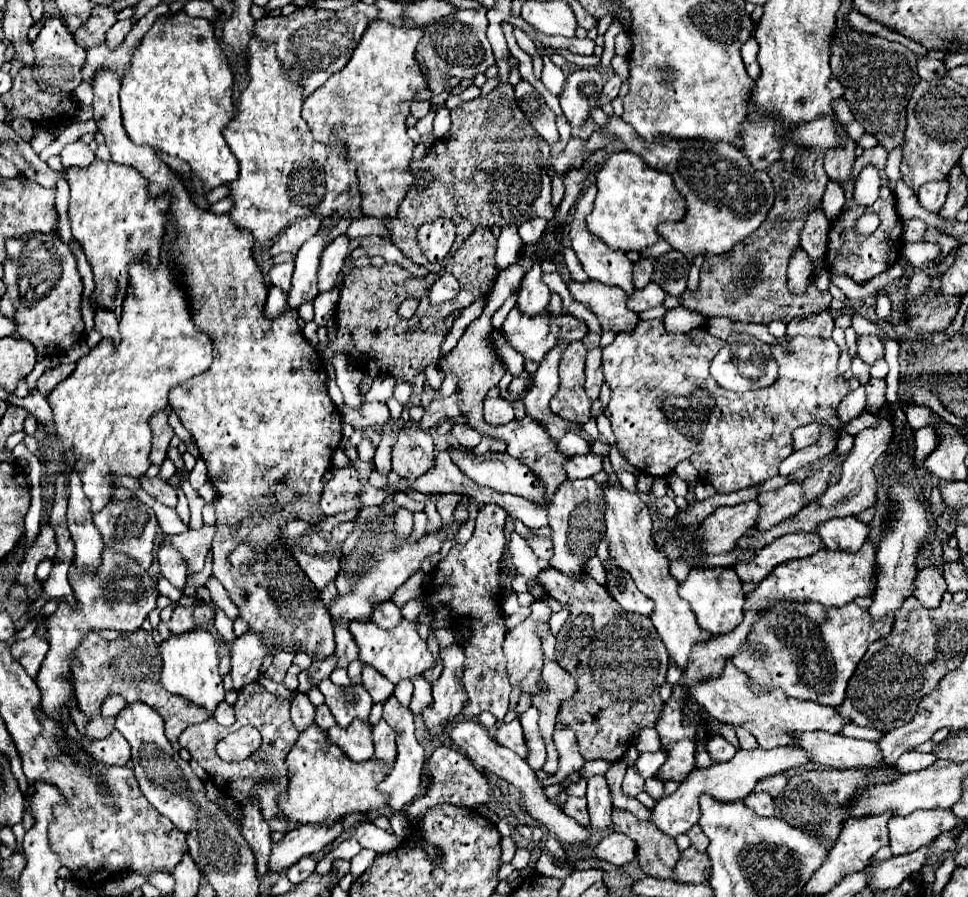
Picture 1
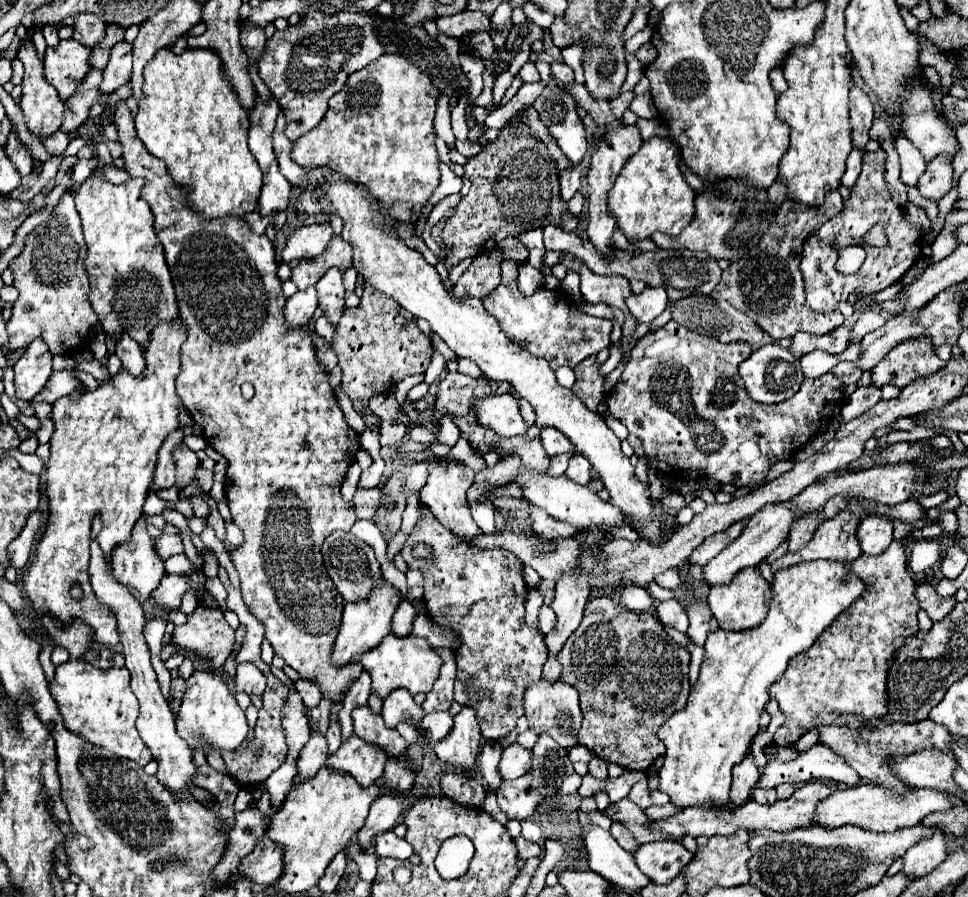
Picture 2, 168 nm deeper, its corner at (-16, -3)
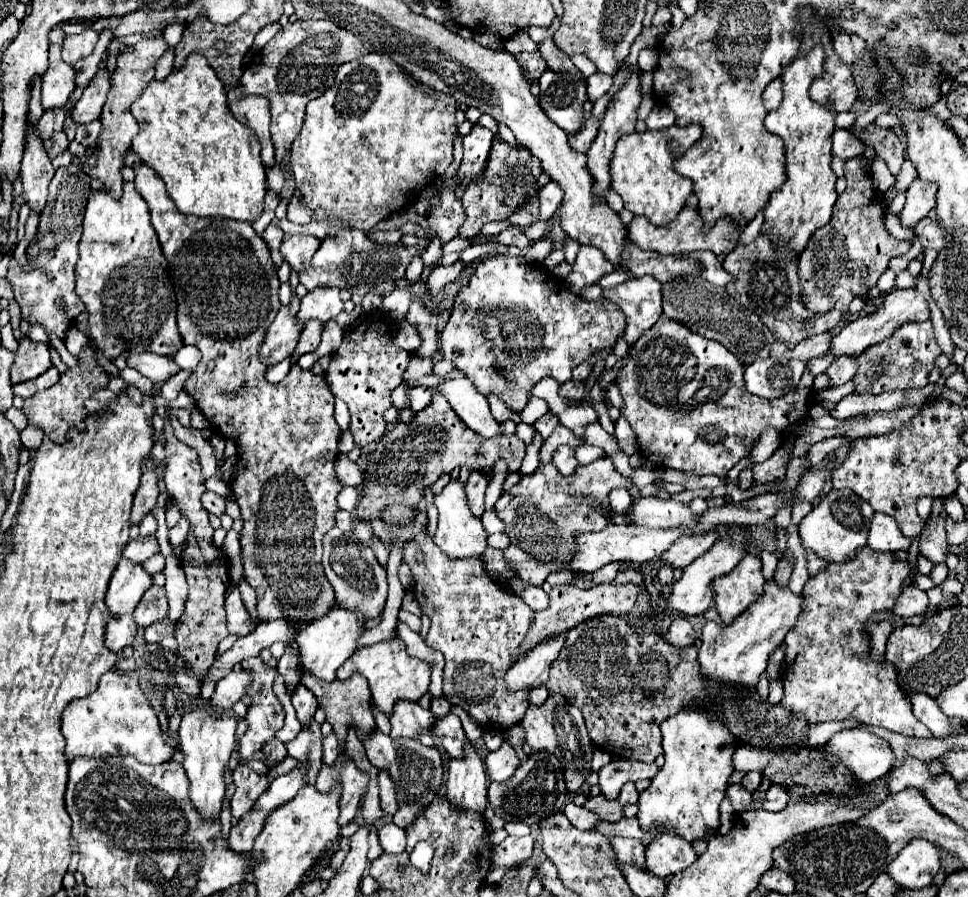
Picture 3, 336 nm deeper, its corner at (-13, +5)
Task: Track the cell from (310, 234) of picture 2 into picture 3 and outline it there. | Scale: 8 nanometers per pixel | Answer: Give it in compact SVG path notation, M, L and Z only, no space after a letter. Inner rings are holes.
M313 235L283 237L281 255L291 265L291 271L301 273L301 269L307 269L311 265L313 253L319 249L319 245L321 245L321 241Z

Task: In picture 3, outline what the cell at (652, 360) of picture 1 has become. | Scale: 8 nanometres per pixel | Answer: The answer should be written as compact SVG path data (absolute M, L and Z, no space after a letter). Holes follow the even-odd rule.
M661 317L649 331L645 331L641 335L641 339L631 347L629 351L629 361L621 367L619 375L617 375L617 387L621 391L621 397L623 397L623 417L629 421L633 433L637 435L637 447L639 451L647 457L647 461L651 461L653 465L657 467L665 467L665 469L675 469L675 471L691 471L691 473L697 473L697 475L727 475L729 469L733 465L737 465L741 459L749 457L749 451L751 447L755 445L755 441L759 439L761 431L765 427L775 427L777 431L789 431L793 425L799 425L807 419L809 415L809 395L811 395L811 389L801 389L801 391L793 391L793 393L787 393L785 397L779 397L779 399L759 399L751 393L745 391L745 379L743 379L743 365L737 361L737 357L725 349L721 343L717 341L711 341L711 339L705 339L701 337L699 333L693 333L691 329L687 329L685 325L673 321L673 319L667 319L667 317Z

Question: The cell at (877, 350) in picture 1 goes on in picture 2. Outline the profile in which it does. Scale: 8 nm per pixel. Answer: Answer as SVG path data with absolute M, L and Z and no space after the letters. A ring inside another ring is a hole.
M918 337L896 345L874 369L872 369L872 385L882 387L886 383L904 387L910 381L930 375L942 369L944 361L940 361L928 337Z

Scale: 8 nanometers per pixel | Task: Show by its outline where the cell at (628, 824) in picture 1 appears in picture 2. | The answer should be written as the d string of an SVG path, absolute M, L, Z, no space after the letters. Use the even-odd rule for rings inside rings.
M622 799L618 803L612 803L604 813L608 813L608 817L612 821L624 821L624 825L632 831L632 835L636 837L638 843L648 843L648 841L670 841L670 837L656 837L656 833L652 833L652 829L648 829L648 825L652 823L644 809L640 809L636 803L632 803L630 799Z

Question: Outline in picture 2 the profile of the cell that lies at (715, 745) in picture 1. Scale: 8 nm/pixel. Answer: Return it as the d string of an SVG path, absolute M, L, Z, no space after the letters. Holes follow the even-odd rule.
M748 753L744 757L744 761L740 761L740 765L734 765L732 769L734 781L732 781L732 791L730 791L730 799L734 805L742 805L748 799L748 791L750 787L758 781L760 773L758 773L758 765L754 761L754 755Z

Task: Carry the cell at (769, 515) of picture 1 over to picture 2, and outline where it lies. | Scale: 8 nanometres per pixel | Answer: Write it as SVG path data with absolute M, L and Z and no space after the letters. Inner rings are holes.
M772 503L772 505L764 505L764 509L760 509L760 513L752 515L748 519L746 529L742 531L742 535L732 541L732 545L728 545L728 549L724 549L720 553L720 557L714 557L714 561L710 561L708 565L704 565L704 581L708 585L716 585L716 583L726 583L730 581L740 569L744 567L756 567L762 559L766 559L770 553L776 551L776 547L788 539L790 527L794 523L794 513L784 505L784 503Z

